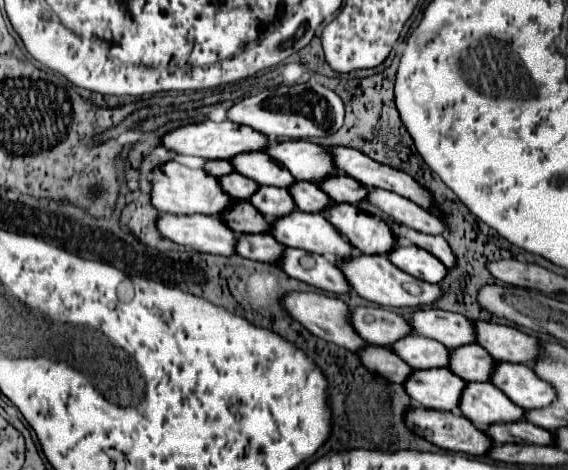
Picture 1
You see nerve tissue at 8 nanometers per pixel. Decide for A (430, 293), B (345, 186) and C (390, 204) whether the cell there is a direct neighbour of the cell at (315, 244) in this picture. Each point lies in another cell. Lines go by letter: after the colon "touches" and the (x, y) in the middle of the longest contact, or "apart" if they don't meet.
A: touches (347, 258)
B: apart
C: apart

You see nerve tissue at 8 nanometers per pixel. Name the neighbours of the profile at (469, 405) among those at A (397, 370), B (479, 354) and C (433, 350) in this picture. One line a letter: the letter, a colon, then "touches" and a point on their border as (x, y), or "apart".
A: apart
B: touches (479, 381)
C: apart

